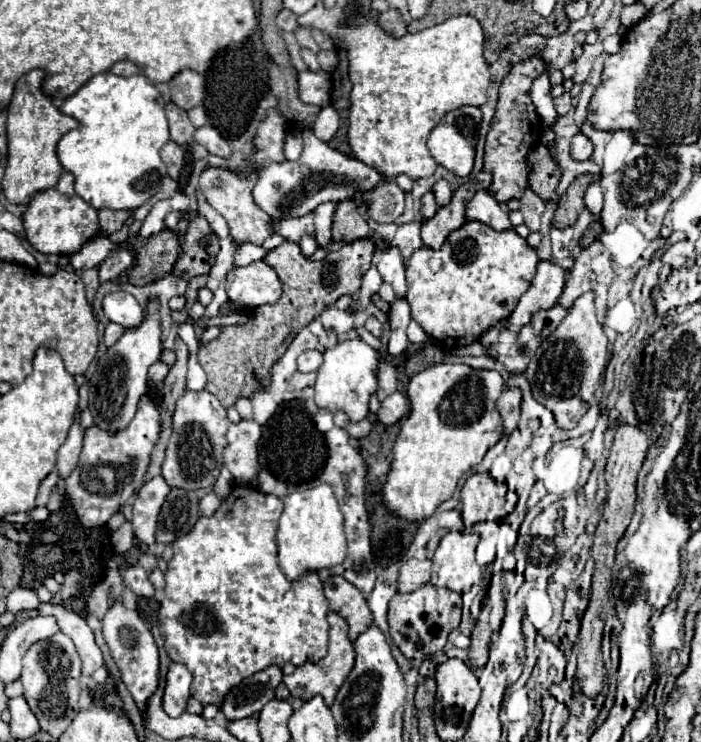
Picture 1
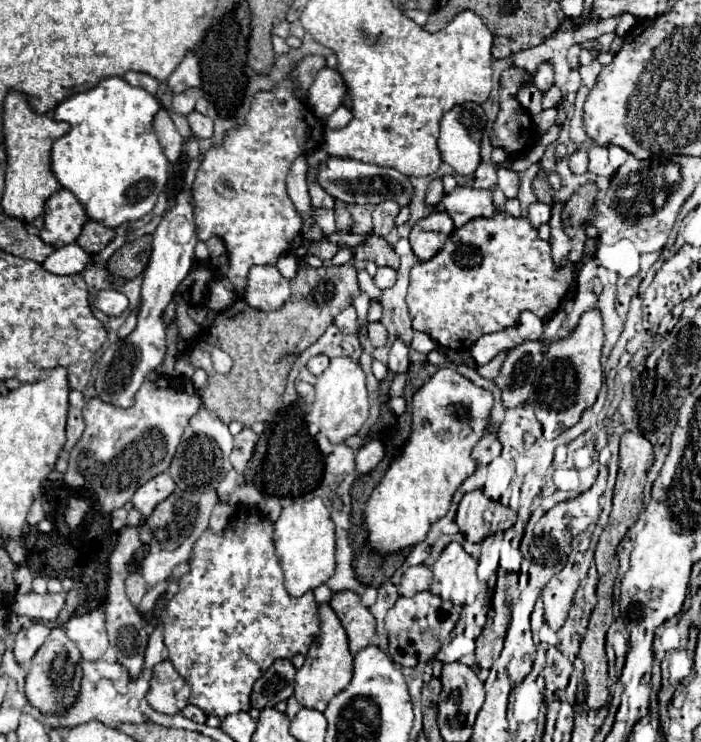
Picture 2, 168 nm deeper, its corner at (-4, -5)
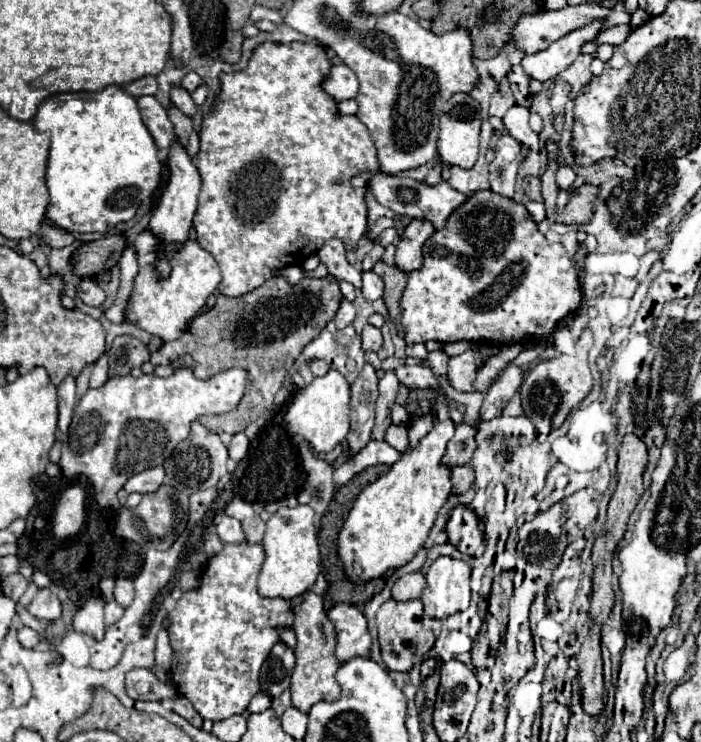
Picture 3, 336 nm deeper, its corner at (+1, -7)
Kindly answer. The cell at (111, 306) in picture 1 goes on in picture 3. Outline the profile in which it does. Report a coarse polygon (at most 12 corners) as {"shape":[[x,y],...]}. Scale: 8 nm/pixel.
{"shape":[[90,278],[76,286],[78,298],[88,306],[100,308],[104,298],[102,290]]}

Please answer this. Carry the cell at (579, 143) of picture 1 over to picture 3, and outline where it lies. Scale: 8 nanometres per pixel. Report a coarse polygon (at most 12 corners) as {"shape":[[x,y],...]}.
{"shape":[[560,166],[558,188],[570,190],[576,180],[570,166]]}

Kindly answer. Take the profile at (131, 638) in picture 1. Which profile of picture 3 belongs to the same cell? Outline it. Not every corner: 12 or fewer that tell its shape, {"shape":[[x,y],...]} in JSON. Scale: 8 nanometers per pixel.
{"shape":[[148,468],[126,480],[126,492],[150,494],[164,482],[162,468]]}

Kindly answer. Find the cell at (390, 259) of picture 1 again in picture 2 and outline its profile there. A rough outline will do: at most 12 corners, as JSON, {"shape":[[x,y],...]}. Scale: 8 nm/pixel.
{"shape":[[379,268],[375,284],[381,290],[391,288],[397,280],[397,270]]}

